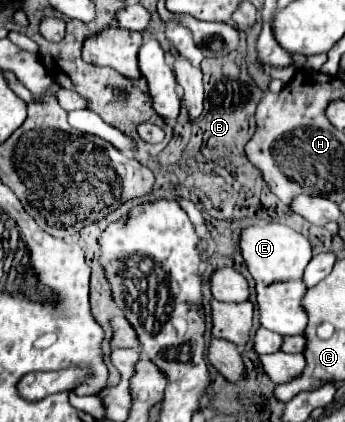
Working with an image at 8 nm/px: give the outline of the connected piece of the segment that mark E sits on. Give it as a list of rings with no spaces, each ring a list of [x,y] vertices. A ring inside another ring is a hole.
[[[258,223],[240,231],[240,253],[248,273],[256,281],[260,325],[280,335],[302,335],[308,323],[306,313],[300,307],[300,299],[306,291],[302,283],[302,271],[312,257],[308,239],[280,223]]]

